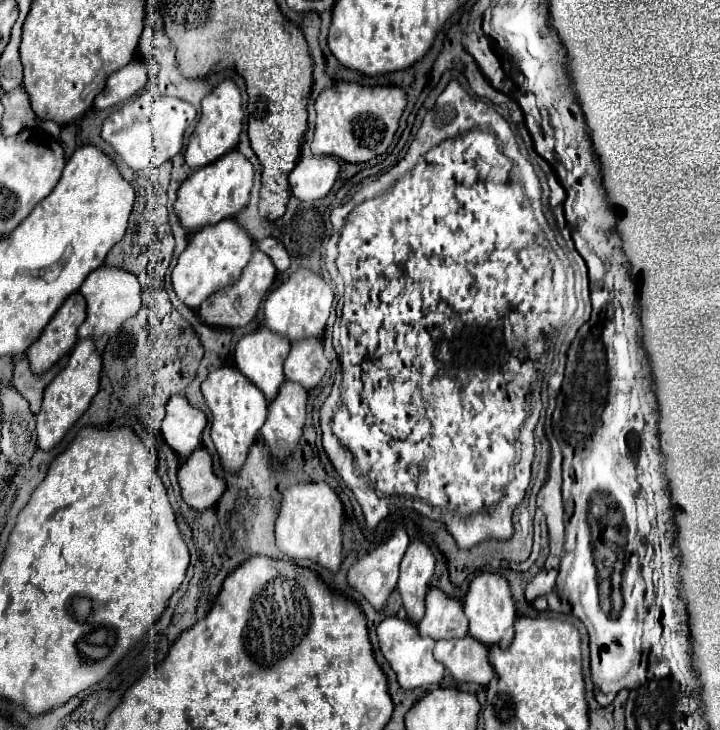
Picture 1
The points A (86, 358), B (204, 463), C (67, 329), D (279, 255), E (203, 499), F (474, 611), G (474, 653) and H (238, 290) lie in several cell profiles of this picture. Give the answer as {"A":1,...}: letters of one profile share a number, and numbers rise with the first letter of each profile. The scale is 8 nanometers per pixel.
{"A":1,"B":2,"C":3,"D":4,"E":2,"F":5,"G":6,"H":7}

